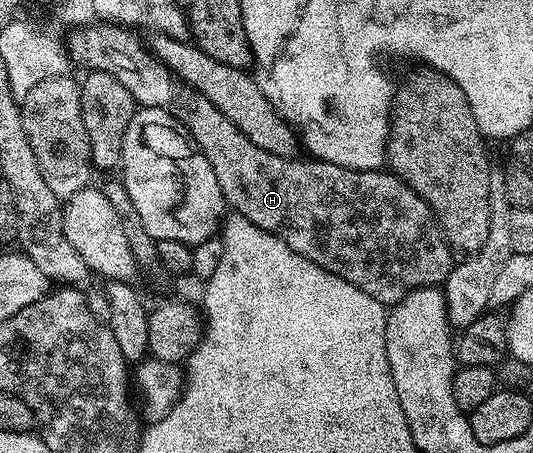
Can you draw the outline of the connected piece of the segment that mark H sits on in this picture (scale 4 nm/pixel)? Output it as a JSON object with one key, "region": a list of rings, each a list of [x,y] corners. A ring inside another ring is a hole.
{"region":[[[93,22],[79,27],[70,36],[69,57],[75,65],[83,64],[83,69],[112,74],[116,82],[124,82],[124,90],[132,94],[135,105],[155,108],[172,114],[186,130],[193,145],[208,158],[216,182],[220,182],[222,199],[230,204],[237,215],[248,218],[260,230],[280,238],[296,254],[308,258],[321,268],[329,268],[332,274],[343,276],[364,294],[372,294],[376,302],[393,306],[399,304],[410,292],[418,288],[432,288],[445,285],[450,269],[456,263],[455,253],[446,240],[446,233],[434,217],[434,211],[405,182],[389,170],[360,172],[336,166],[313,158],[298,160],[288,156],[277,156],[260,146],[256,146],[242,131],[204,94],[189,88],[178,76],[174,76],[137,40],[135,33],[124,26]]]}

